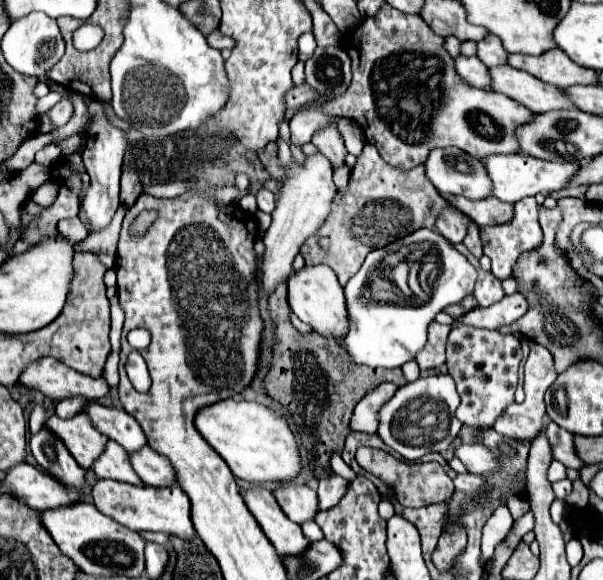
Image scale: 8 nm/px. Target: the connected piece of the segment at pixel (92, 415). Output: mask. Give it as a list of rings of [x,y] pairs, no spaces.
[[[89,402],[83,412],[89,416],[91,424],[101,434],[119,442],[127,452],[137,450],[139,446],[145,446],[147,440],[145,440],[145,434],[141,430],[141,426],[125,410],[117,410],[117,408],[111,408],[111,406],[101,406],[97,402]]]

